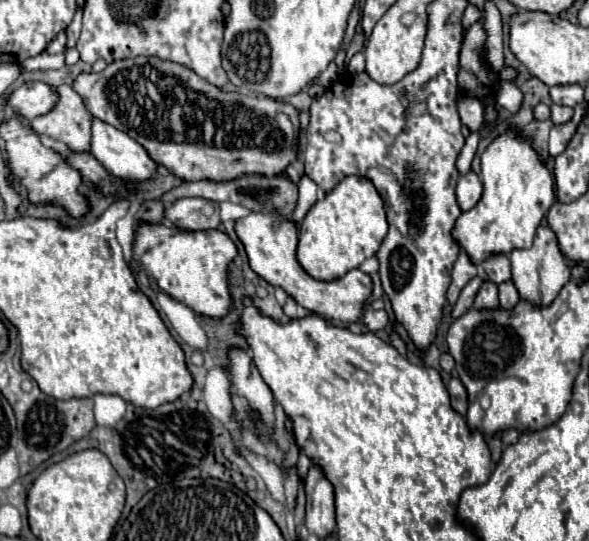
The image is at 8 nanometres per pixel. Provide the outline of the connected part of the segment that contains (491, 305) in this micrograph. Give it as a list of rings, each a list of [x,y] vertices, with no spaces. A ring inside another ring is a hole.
[[[485,281],[481,291],[477,293],[475,297],[475,309],[479,311],[491,311],[491,309],[497,309],[499,307],[499,299],[497,299],[497,285],[495,283],[489,283]]]

